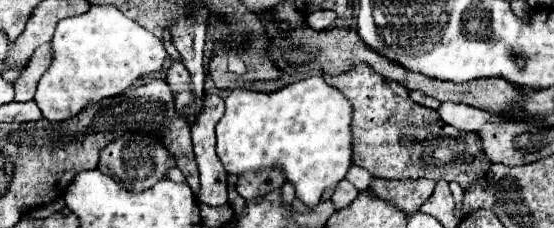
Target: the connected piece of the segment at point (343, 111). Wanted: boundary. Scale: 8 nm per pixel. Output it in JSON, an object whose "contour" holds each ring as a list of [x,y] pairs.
{"contour":[[[310,76],[292,82],[276,92],[252,92],[252,90],[230,90],[224,98],[226,112],[216,124],[216,154],[230,174],[258,172],[262,168],[280,166],[284,180],[296,190],[296,198],[304,206],[316,206],[326,188],[336,186],[348,172],[352,164],[350,152],[350,102],[332,86],[324,82],[322,76]]]}

